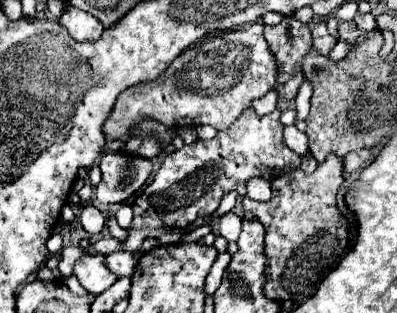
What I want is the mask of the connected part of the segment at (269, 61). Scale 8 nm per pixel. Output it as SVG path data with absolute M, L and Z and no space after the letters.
M250 23L218 37L208 35L180 53L154 83L138 83L120 93L112 115L104 123L104 133L120 139L128 135L130 127L142 117L152 117L168 127L212 125L222 131L230 127L254 99L264 97L274 83L276 59L268 49L268 41L264 41L262 23Z

